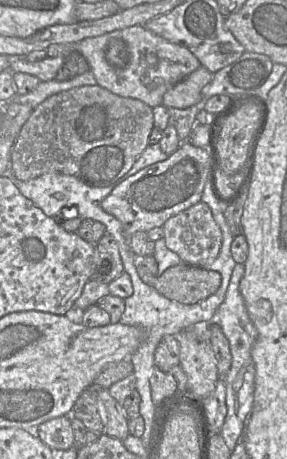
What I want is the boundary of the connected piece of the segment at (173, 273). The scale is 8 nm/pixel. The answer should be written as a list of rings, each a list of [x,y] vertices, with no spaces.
[[[179,264],[166,269],[159,276],[149,274],[142,266],[136,266],[136,269],[144,283],[152,286],[164,297],[183,304],[196,304],[207,299],[218,290],[222,280],[219,272],[205,269],[203,266]]]

